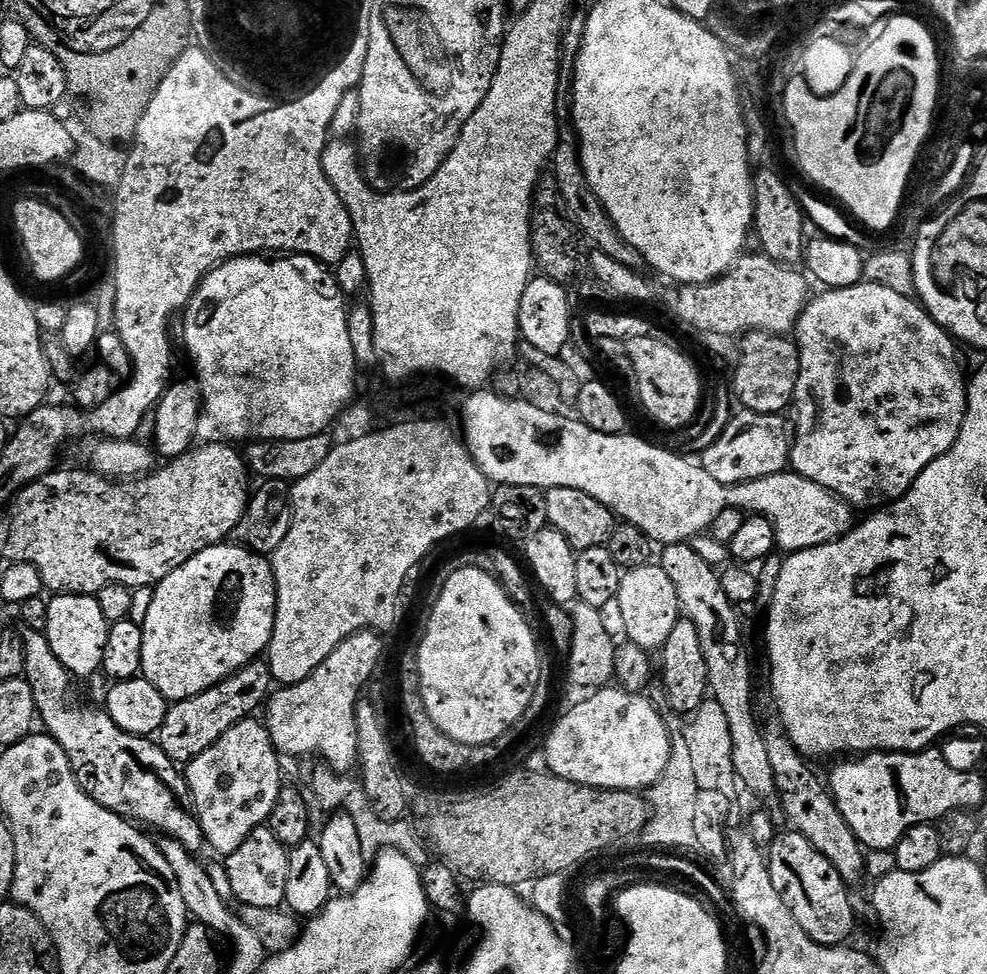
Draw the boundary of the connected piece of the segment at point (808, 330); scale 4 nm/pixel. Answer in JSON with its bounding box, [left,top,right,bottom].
[790,282,966,510]

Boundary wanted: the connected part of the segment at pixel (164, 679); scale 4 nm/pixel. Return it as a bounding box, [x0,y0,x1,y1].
[140,543,276,701]

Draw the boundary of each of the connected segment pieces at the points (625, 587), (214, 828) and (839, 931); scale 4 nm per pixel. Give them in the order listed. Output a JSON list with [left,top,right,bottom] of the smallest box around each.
[[615,562,681,650],[186,719,282,858],[766,830,852,946]]

